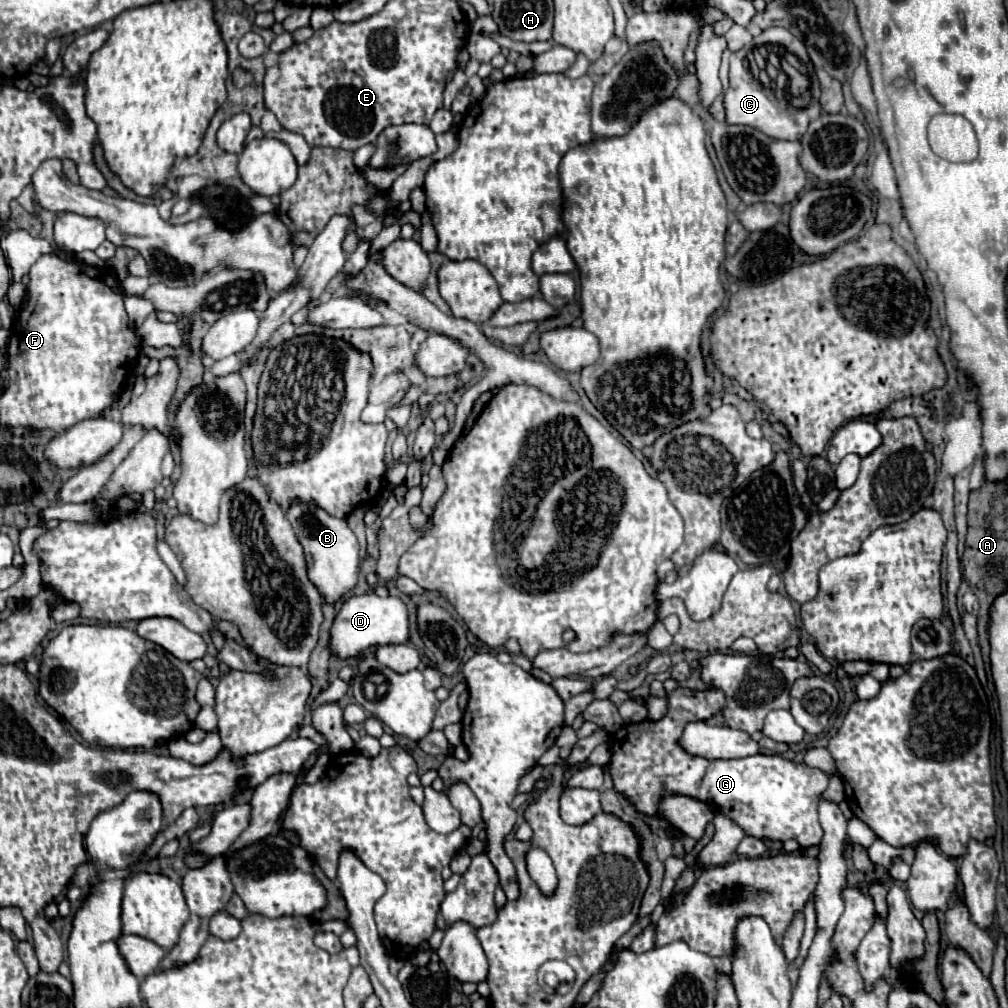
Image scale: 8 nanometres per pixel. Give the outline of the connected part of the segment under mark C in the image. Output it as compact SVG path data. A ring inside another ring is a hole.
M750 45L732 53L730 57L730 87L724 93L724 109L726 109L726 123L734 123L734 125L748 125L748 127L756 127L758 131L764 131L768 137L774 139L790 139L790 141L798 141L804 131L808 129L808 125L818 119L820 115L820 83L818 77L814 73L812 61L808 57L808 69L804 73L802 69L802 77L800 77L800 107L792 107L792 103L788 103L786 107L778 105L778 101L774 99L772 91L768 93L766 87L762 87L762 83L752 77L750 67L748 67L748 53L750 53ZM808 87L808 89L804 89ZM784 109L784 111L780 111Z

